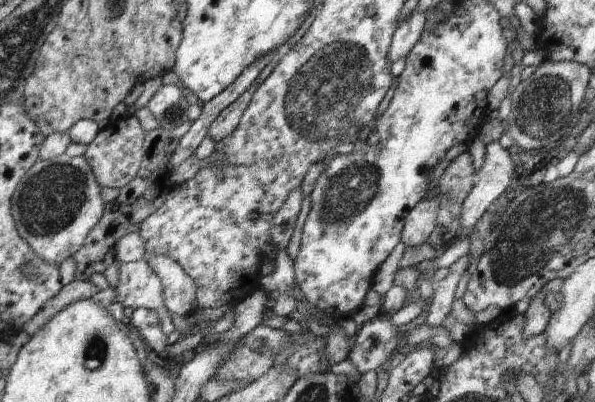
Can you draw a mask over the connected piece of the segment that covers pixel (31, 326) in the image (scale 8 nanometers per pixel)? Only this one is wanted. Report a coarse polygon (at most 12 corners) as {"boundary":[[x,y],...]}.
{"boundary":[[90,281],[65,285],[22,330],[33,336],[67,305],[101,290]]}

